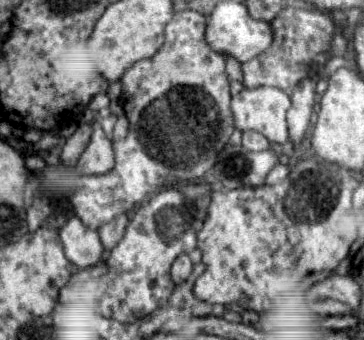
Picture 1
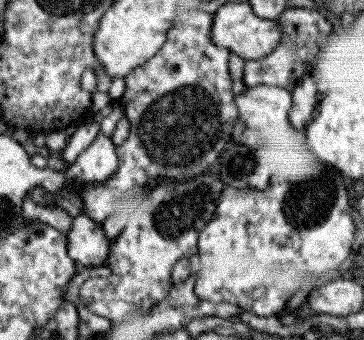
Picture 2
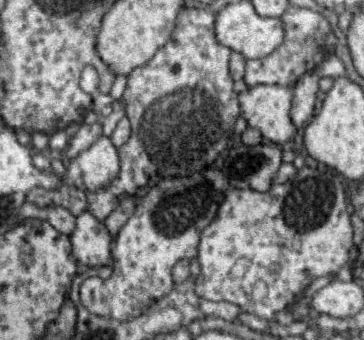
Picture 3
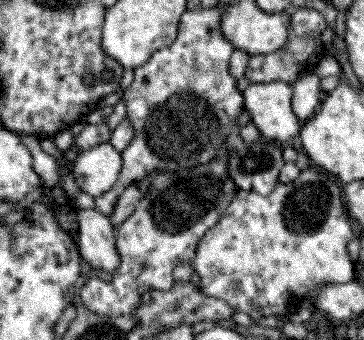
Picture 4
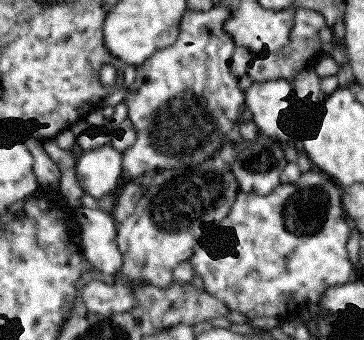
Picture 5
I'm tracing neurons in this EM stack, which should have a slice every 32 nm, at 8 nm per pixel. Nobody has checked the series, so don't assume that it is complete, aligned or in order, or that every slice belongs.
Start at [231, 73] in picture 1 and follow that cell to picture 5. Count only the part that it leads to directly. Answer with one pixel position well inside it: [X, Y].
[240, 61]

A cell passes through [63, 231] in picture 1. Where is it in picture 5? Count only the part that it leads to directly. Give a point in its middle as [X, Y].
[98, 233]

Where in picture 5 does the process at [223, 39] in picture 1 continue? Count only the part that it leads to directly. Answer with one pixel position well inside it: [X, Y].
[253, 27]

